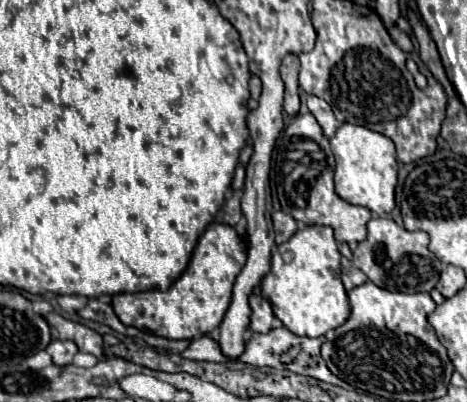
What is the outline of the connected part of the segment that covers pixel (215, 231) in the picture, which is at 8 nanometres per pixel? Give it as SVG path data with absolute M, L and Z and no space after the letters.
M211 223L199 237L187 269L167 291L117 293L113 295L115 315L123 325L137 327L167 339L193 339L211 333L225 317L231 303L231 289L247 259L245 241L231 225Z

